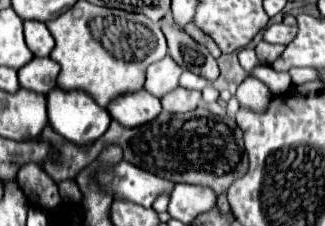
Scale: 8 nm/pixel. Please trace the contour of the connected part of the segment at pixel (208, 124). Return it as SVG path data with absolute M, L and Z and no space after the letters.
M195 108L187 114L169 114L161 112L155 120L149 124L137 126L137 128L121 128L115 120L111 122L109 130L95 142L91 142L87 148L77 146L69 140L61 140L53 136L53 128L47 126L41 136L41 140L47 140L57 150L57 162L47 162L45 172L55 180L67 180L75 178L79 170L89 166L97 160L101 150L107 144L119 144L123 150L123 158L131 164L157 174L171 182L183 182L183 184L197 184L207 186L217 192L217 196L225 194L229 186L247 174L249 168L249 156L243 144L243 130L237 126L237 122L229 116L217 116L209 112L207 108Z

